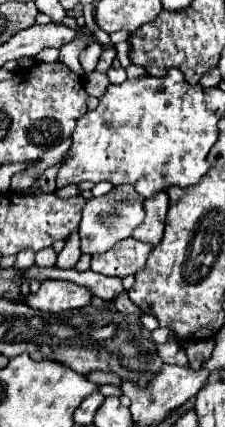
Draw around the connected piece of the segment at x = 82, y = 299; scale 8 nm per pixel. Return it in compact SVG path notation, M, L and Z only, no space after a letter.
M44 280L36 294L28 294L26 306L42 312L64 312L90 304L88 288L64 280Z

